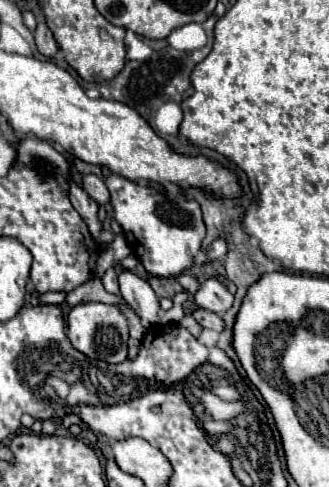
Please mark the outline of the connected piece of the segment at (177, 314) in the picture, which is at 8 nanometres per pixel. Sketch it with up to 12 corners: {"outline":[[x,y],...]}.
{"outline":[[187,291],[173,298],[173,306],[164,314],[164,325],[178,325],[185,316],[182,304]]}

